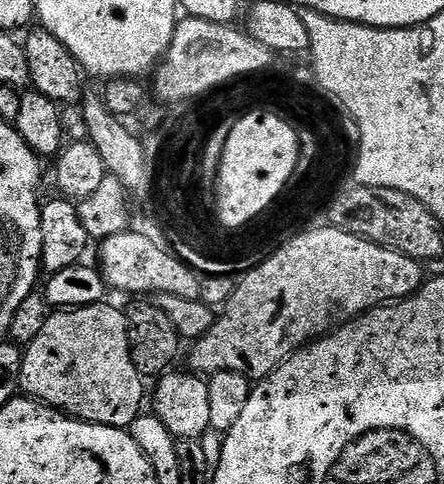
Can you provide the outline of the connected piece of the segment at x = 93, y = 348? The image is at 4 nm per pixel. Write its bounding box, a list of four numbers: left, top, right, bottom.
[21,302,147,429]

